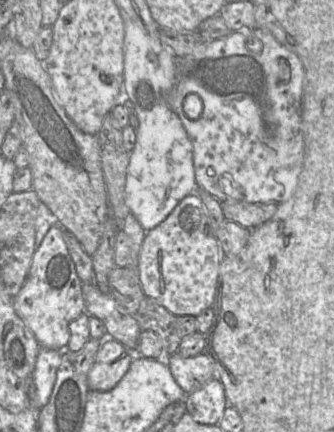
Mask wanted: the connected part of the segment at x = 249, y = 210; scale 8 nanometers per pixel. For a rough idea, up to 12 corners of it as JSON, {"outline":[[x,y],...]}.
{"outline":[[228,199],[226,220],[253,230],[272,218],[278,203]]}

